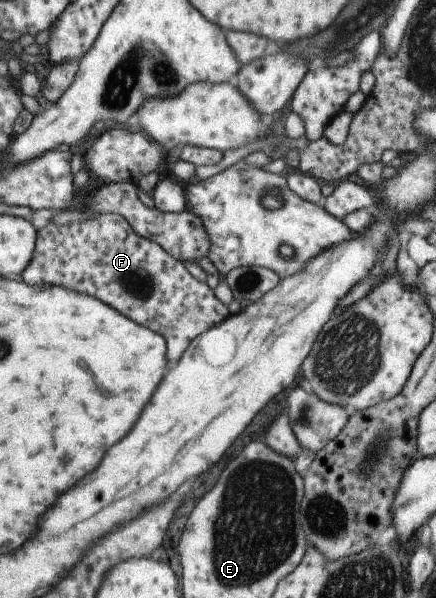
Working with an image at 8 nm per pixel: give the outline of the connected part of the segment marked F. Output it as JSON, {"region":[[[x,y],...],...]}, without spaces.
{"region":[[[115,213],[96,214],[69,224],[48,222],[36,231],[32,257],[19,278],[21,276],[29,286],[61,286],[77,294],[99,298],[105,306],[123,314],[131,322],[161,336],[167,344],[165,358],[169,362],[179,360],[179,354],[183,354],[183,348],[187,348],[193,338],[229,315],[226,306],[214,297],[213,291],[205,283],[191,277],[181,261],[173,258],[158,244],[135,234],[126,218]]]}

